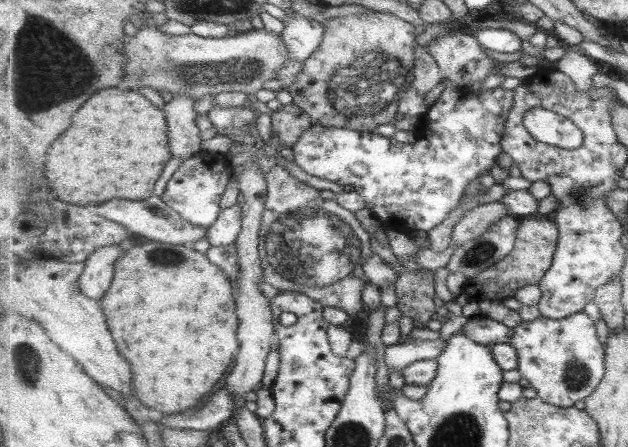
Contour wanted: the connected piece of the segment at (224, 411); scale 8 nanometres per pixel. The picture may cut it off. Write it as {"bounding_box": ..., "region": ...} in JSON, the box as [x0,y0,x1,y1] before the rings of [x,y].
{"bounding_box":[159,388,235,431],"region":[[[229,388],[215,392],[208,403],[199,411],[188,410],[175,415],[163,415],[159,422],[175,429],[210,431],[217,425],[224,425],[235,414],[235,397]]]}

